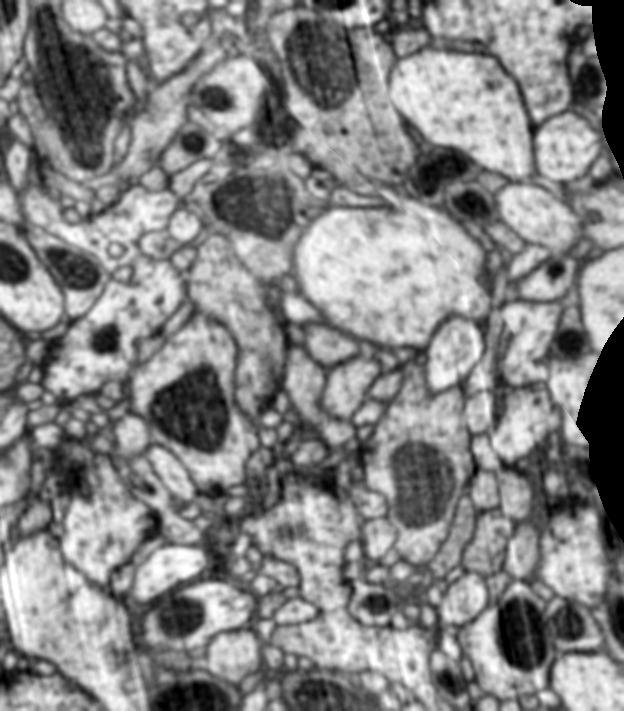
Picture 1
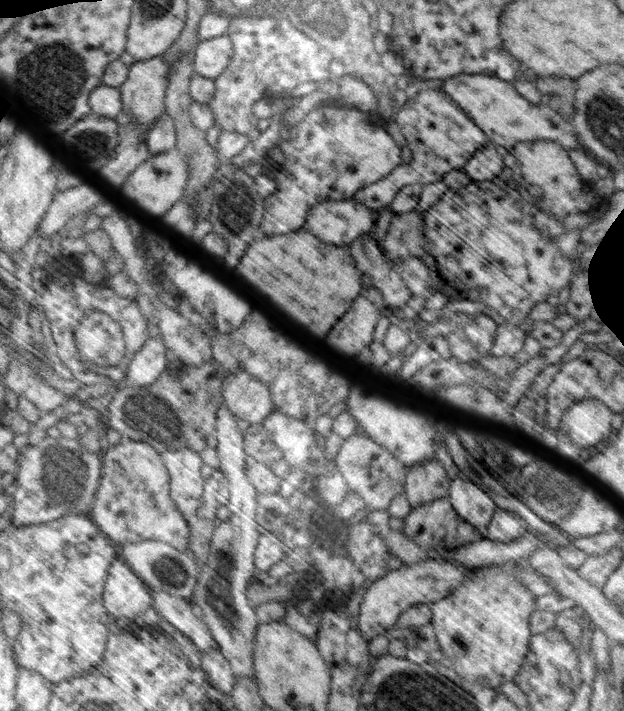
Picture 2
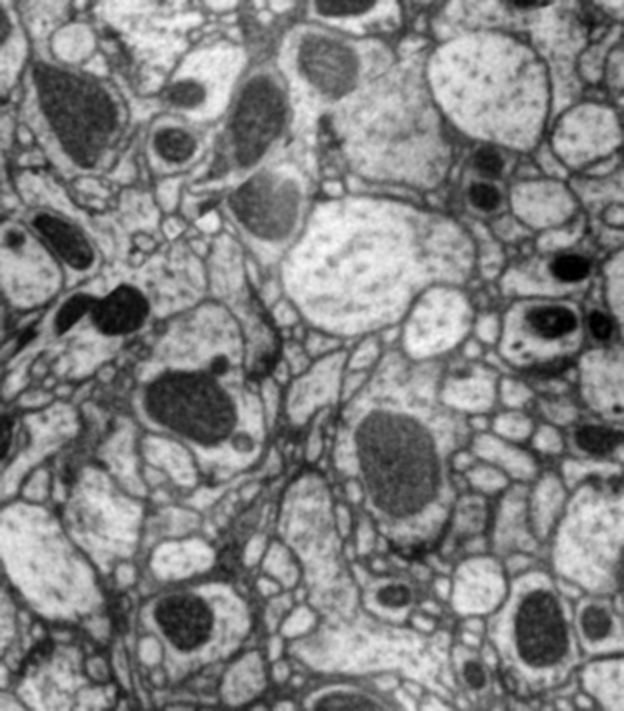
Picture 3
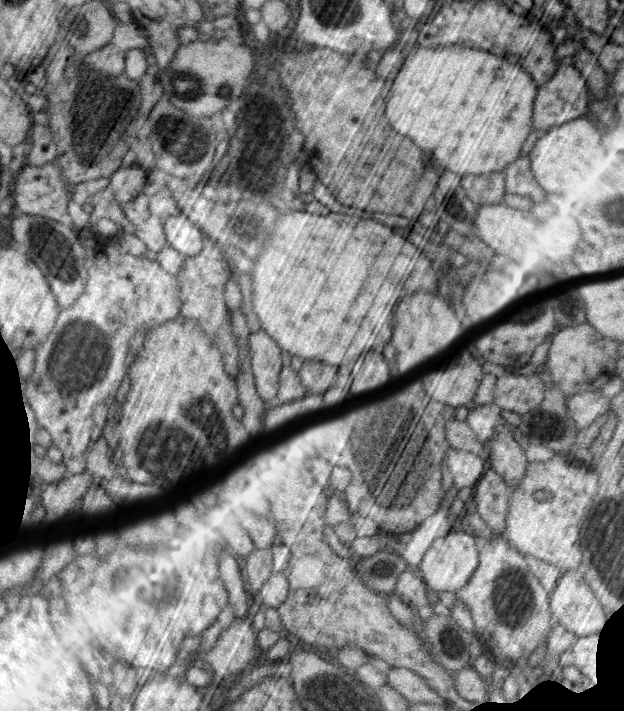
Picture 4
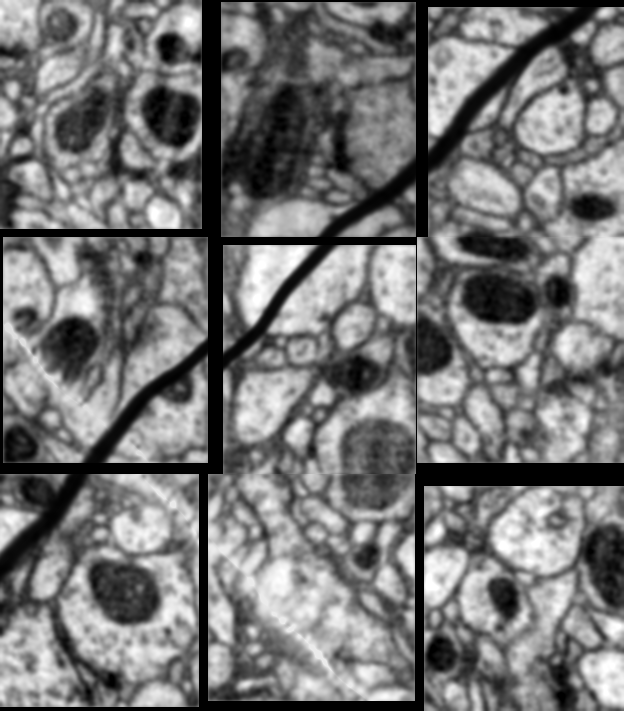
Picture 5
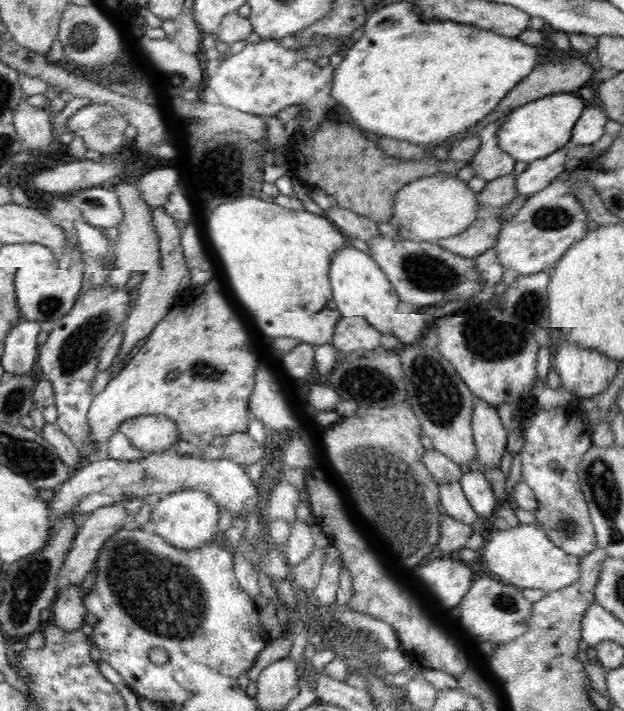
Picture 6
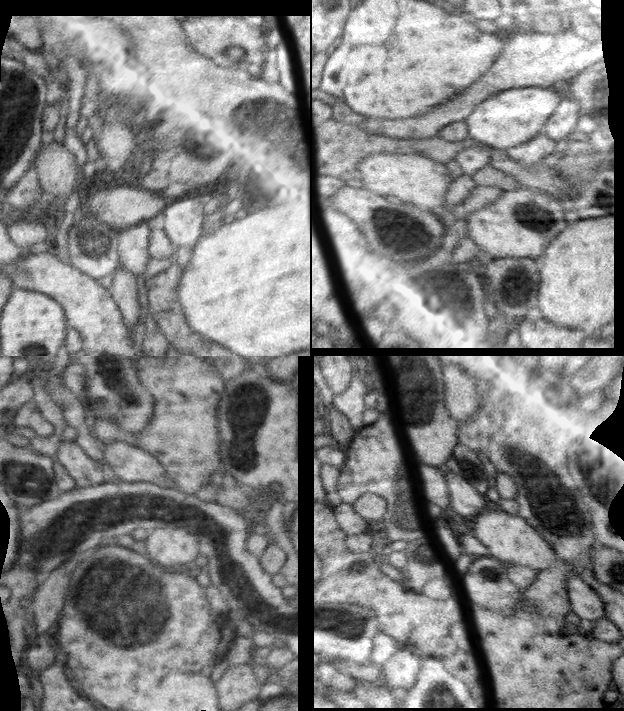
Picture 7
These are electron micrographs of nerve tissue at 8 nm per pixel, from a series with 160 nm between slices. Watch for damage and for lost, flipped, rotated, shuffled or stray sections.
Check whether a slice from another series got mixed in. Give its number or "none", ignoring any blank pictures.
2

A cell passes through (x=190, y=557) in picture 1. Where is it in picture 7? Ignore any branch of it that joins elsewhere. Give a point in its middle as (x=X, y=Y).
(x=169, y=546)

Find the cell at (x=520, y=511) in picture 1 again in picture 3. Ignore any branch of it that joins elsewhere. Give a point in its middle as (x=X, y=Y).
(x=523, y=465)

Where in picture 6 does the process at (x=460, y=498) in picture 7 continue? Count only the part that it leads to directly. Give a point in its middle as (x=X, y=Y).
(x=475, y=488)

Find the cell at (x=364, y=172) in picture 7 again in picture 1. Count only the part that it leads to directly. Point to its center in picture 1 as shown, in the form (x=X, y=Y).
(x=538, y=217)

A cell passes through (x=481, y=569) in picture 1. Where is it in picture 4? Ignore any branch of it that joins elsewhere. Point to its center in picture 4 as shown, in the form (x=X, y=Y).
(x=494, y=493)

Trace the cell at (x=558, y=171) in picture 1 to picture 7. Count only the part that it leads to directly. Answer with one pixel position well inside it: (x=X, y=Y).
(x=513, y=117)

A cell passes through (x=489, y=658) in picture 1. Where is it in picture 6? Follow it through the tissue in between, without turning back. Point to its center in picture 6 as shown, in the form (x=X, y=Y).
(x=497, y=613)

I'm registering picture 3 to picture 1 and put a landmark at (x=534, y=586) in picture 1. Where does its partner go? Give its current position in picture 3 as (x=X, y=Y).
(x=559, y=584)

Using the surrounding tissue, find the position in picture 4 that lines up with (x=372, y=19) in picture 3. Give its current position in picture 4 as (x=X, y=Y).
(x=370, y=38)

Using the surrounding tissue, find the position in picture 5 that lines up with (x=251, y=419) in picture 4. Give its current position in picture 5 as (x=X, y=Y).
(x=232, y=385)

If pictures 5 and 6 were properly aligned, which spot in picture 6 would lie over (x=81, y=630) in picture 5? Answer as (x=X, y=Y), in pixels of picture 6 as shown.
(x=121, y=641)

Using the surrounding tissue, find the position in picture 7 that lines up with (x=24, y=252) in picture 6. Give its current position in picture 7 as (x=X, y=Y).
(x=32, y=299)

